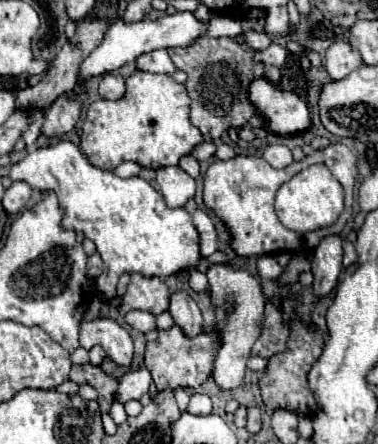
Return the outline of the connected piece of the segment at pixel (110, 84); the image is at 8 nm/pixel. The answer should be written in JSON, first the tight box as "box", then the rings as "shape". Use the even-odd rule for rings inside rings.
{"box":[100,73,126,99],"shape":[[[106,73],[100,81],[100,97],[102,99],[120,99],[124,93],[126,93],[126,79],[122,75],[110,75]]]}

